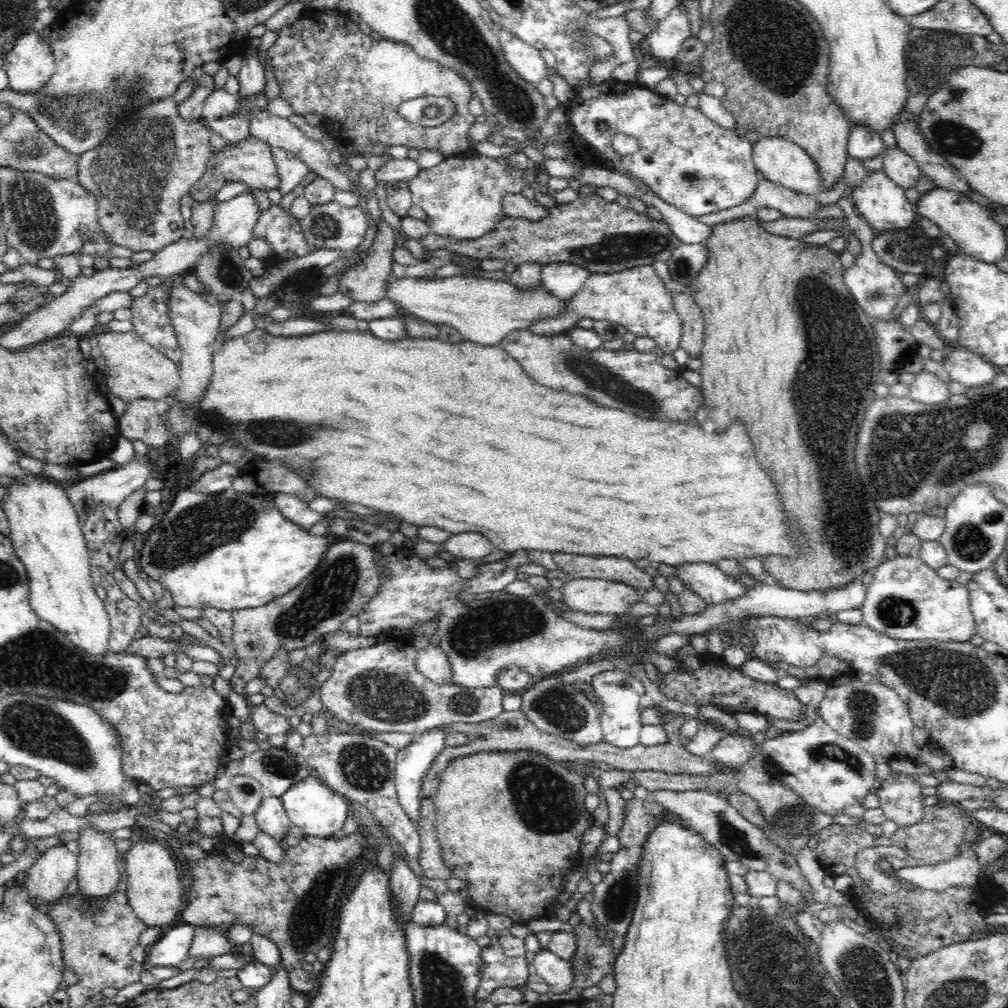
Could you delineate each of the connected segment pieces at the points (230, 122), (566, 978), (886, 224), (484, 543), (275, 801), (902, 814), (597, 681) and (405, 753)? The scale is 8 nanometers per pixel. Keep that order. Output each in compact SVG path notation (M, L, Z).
M264 89L251 99L242 99L237 96L237 101L239 102L239 110L233 115L219 120L204 118L200 120L232 145L237 145L250 135L250 112L252 110L267 110L268 108L268 98L266 98Z
M542 949L538 954L534 954L534 960L530 965L533 972L544 978L549 985L550 994L562 994L573 986L572 965L553 954L548 949Z
M884 169L880 171L869 171L868 175L862 180L860 186L854 188L851 198L854 201L856 211L868 221L870 227L877 232L894 229L908 228L914 222L914 205L904 195L904 189L898 187Z
M462 532L450 536L440 550L448 551L457 558L474 560L494 552L496 547L478 532Z
M267 793L254 815L259 830L283 843L291 822L280 797Z
M892 772L891 777L881 780L876 792L887 819L896 822L898 827L920 822L926 808L922 787L913 777L912 774Z
M616 669L596 674L591 682L594 694L600 699L600 724L604 733L604 741L616 748L632 748L640 744L640 721L642 703L646 700L644 684L627 672Z
M442 727L431 728L414 735L411 743L397 752L395 787L398 801L406 815L419 828L420 787L426 771L437 755L446 748L446 735Z

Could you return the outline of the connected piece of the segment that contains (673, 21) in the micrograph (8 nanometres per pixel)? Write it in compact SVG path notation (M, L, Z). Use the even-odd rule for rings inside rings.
M674 6L665 19L658 22L655 30L645 36L652 51L650 56L658 62L674 60L688 37L691 37L691 32L687 12L682 12L679 6Z

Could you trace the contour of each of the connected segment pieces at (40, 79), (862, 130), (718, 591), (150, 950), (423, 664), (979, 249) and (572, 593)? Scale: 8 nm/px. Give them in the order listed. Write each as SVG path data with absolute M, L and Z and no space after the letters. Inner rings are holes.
M34 29L23 32L5 56L8 89L18 93L41 89L57 68L49 41Z
M858 123L851 124L847 144L849 156L857 160L868 160L868 158L881 155L884 148L878 131L872 131L872 129Z
M684 564L676 566L677 575L688 590L695 592L710 606L736 600L747 588L737 578L724 573L714 564Z
M179 922L168 932L147 948L145 964L148 967L176 967L189 958L190 948L194 939L193 925Z
M428 644L428 648L420 649L415 664L418 672L430 681L440 685L450 684L452 666L448 660L448 655L440 646L433 647Z
M938 187L922 194L915 206L916 213L937 224L940 232L946 233L954 240L958 250L966 251L976 260L988 264L995 264L999 260L1005 259L1007 244L1004 227L991 217L986 207L982 207L954 190Z
M574 578L564 581L563 600L569 610L586 614L624 612L640 602L640 592L632 586L604 579Z

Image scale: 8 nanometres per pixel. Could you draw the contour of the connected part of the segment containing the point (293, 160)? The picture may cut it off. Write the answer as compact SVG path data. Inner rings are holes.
M272 147L272 154L280 177L278 191L281 195L288 194L304 180L309 171L308 165L283 148Z

